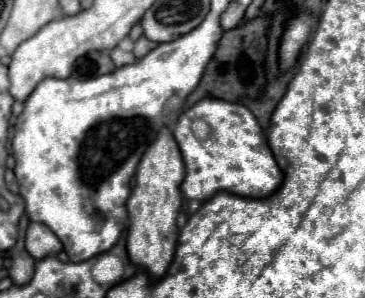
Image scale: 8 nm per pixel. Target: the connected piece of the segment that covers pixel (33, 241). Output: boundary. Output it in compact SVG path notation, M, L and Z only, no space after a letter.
M30 223L26 233L26 251L34 259L44 259L62 251L62 241L42 223Z

